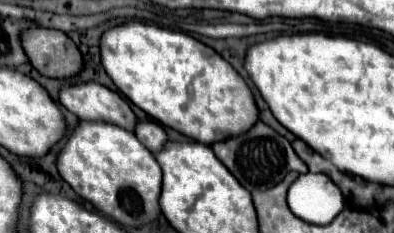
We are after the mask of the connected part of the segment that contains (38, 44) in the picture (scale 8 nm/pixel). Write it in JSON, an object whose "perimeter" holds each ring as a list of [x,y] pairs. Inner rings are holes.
{"perimeter":[[[31,29],[23,35],[23,49],[31,65],[45,77],[71,79],[83,71],[81,51],[63,31]]]}

